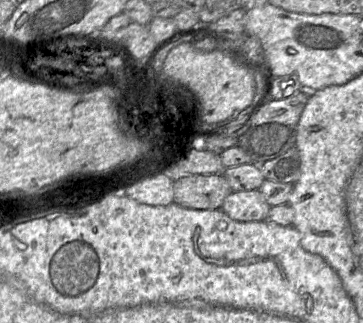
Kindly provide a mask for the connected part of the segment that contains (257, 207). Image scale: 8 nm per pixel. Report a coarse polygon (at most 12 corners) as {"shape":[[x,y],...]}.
{"shape":[[259,190],[232,192],[221,206],[238,222],[264,221]]}

